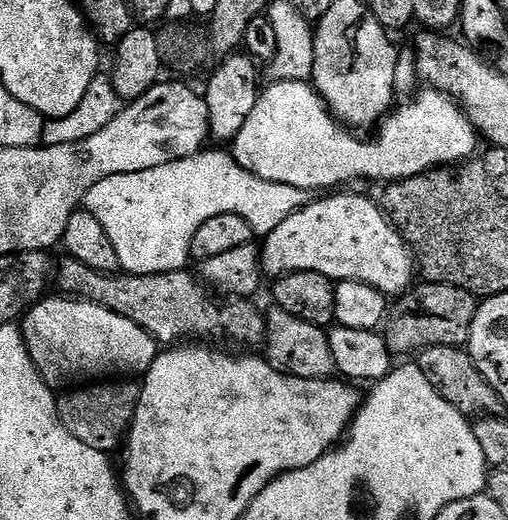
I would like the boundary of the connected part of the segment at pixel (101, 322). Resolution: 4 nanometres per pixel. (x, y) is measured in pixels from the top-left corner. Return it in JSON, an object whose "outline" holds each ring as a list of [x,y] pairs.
{"outline":[[[44,297],[31,307],[21,322],[29,356],[48,387],[71,388],[92,380],[146,375],[155,359],[157,343],[145,328],[109,308],[81,298],[51,297]]]}

